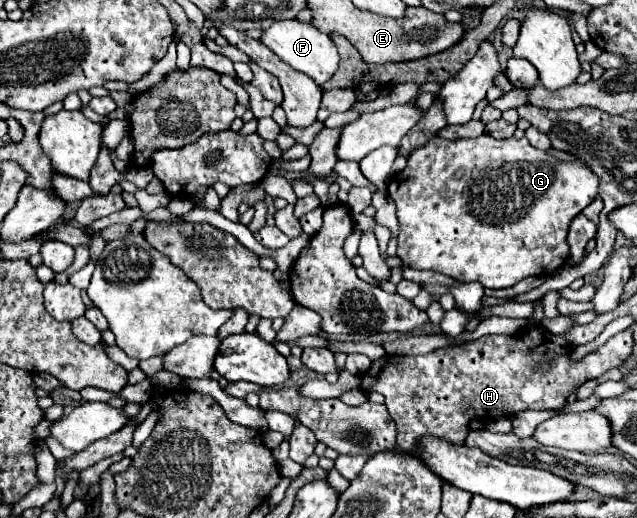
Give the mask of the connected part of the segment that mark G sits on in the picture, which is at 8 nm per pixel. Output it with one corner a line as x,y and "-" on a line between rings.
481,134
477,138
463,138
463,140
445,140
439,136
433,136
427,144
419,146
417,150
411,152
407,160
407,168
399,174
393,174
389,186
387,186
389,196
397,204
397,218
399,218
399,238
397,238
397,256
415,270
433,270
445,276
451,276
459,282
479,282
483,288
511,288
523,278
529,276
551,276
559,268
563,268
569,260
569,244
567,244
567,230
571,220
587,208
593,198
599,194
599,178
595,172
589,170
587,164
583,164
577,156
563,152
563,150
547,150
541,152
533,148
527,138
515,140
495,140
489,134

